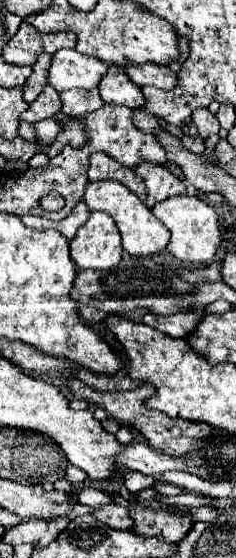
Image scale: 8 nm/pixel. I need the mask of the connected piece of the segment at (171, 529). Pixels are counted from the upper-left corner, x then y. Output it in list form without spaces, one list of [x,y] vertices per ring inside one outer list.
[[[145,488],[137,492],[137,500],[131,502],[129,514],[135,520],[135,534],[141,536],[155,536],[169,542],[179,542],[189,528],[193,526],[193,520],[187,516],[179,516],[171,506],[163,506],[153,496],[157,492],[153,488]]]

